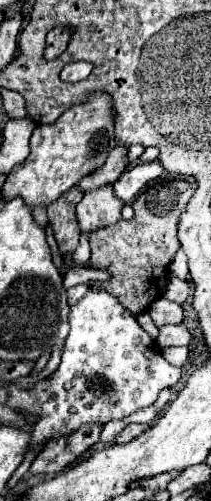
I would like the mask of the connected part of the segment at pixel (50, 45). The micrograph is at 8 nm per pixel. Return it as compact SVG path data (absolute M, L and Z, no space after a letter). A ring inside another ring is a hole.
M56 26L53 28L46 37L46 50L44 50L44 56L48 60L54 60L58 58L66 48L68 48L68 42L72 38L74 30L70 26Z

